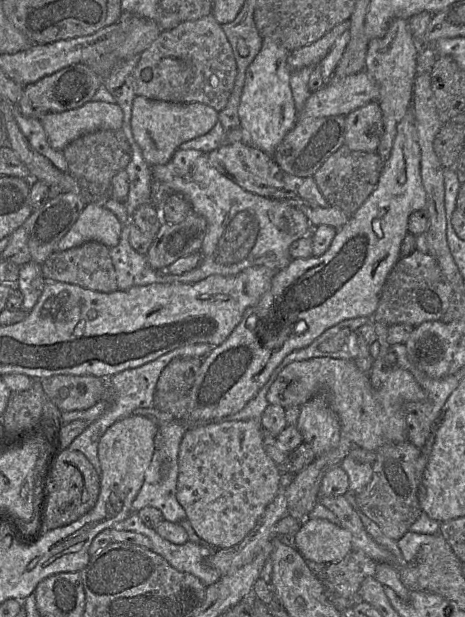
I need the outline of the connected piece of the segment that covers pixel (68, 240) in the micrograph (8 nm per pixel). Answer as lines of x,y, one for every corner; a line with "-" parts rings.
89,201
74,225
58,242
56,251
64,251
89,241
99,242
108,248
120,241
122,224
101,202

